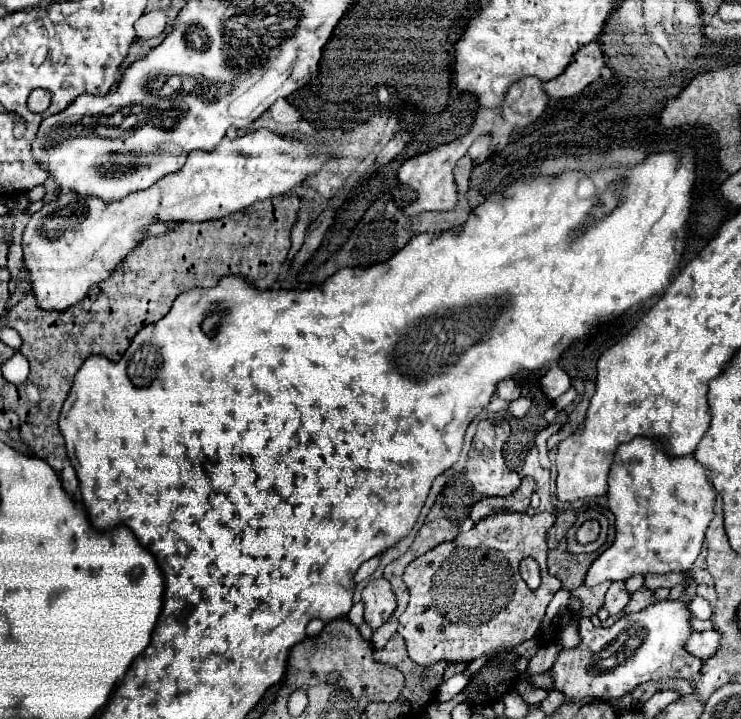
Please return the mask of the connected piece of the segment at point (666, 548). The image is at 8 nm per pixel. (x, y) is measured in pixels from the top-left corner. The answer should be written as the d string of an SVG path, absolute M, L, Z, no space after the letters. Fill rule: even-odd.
M636 437L622 443L622 447L616 451L608 477L608 509L616 517L616 541L592 563L584 585L596 587L604 581L626 581L636 573L686 573L702 549L706 527L714 515L714 495L716 491L710 477L694 455L670 457L664 453L660 443L646 437Z

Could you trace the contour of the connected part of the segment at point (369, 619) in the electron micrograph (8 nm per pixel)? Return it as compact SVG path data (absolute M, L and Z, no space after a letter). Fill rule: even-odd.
M372 579L368 587L362 591L362 603L364 621L370 625L372 631L384 625L396 609L396 597L386 579Z

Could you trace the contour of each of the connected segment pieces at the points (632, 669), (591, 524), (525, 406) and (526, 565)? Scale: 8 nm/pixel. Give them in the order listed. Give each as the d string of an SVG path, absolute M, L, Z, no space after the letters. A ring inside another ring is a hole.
M658 601L640 613L624 615L608 629L594 627L590 618L582 618L580 643L572 649L562 649L550 669L554 679L552 689L564 695L564 703L578 703L586 697L608 703L646 681L696 677L702 661L684 649L684 641L690 635L690 617L688 603L684 601Z
M586 521L580 529L578 529L578 541L580 543L592 543L596 541L600 535L600 525L598 521Z
M518 397L518 399L514 399L514 401L510 401L510 413L514 415L514 417L522 417L528 409L530 409L530 399L528 397Z
M532 557L524 558L520 562L519 573L531 590L536 590L536 587L541 584L540 567Z

